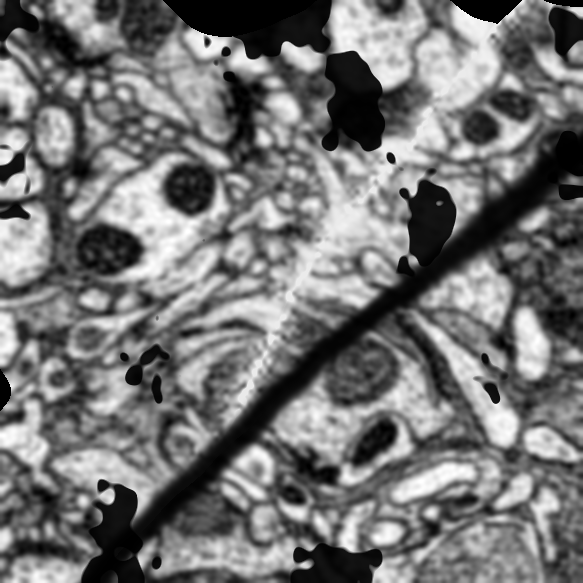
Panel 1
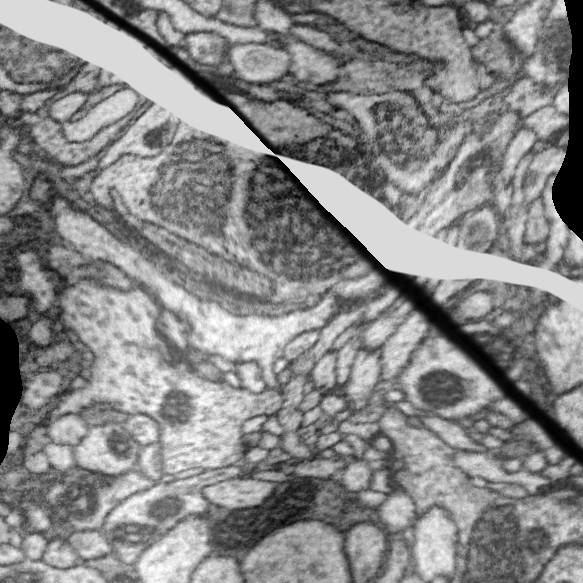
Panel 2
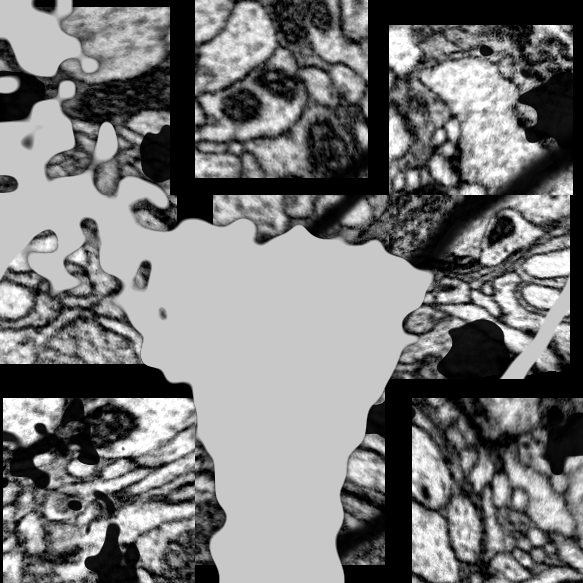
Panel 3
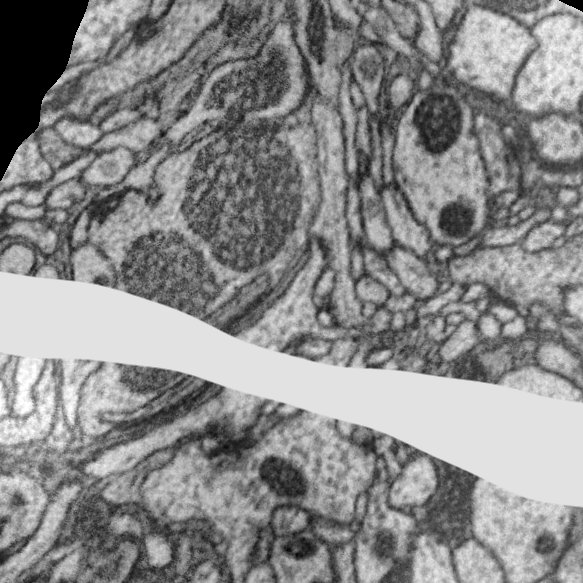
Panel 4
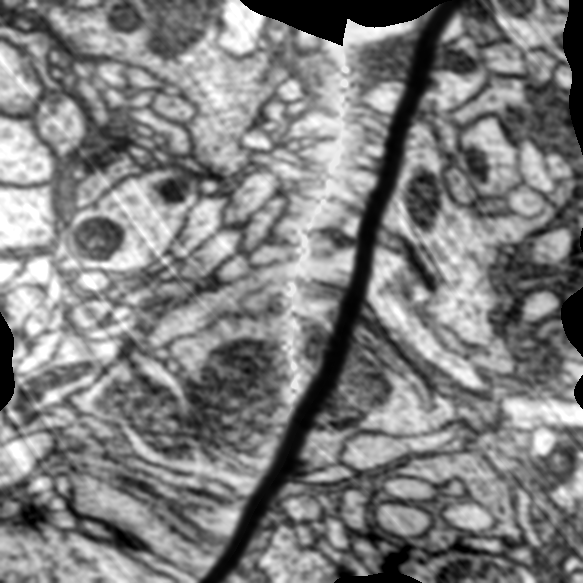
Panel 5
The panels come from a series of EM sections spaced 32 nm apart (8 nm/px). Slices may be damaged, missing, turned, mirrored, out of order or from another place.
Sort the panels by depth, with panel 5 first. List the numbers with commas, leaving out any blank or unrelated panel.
5, 4, 2, 3, 1

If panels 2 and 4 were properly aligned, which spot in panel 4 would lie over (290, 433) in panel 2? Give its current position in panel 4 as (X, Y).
(397, 347)

